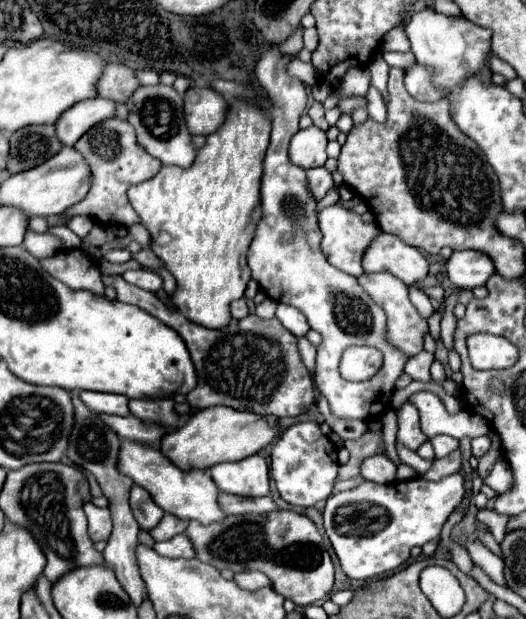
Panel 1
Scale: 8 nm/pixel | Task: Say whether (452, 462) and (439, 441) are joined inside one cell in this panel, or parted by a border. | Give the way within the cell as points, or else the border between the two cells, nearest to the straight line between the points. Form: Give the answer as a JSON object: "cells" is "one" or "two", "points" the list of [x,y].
{"cells":"two","points":[[436,459],[445,458],[446,456],[448,456],[448,454],[455,452],[459,448]]}

